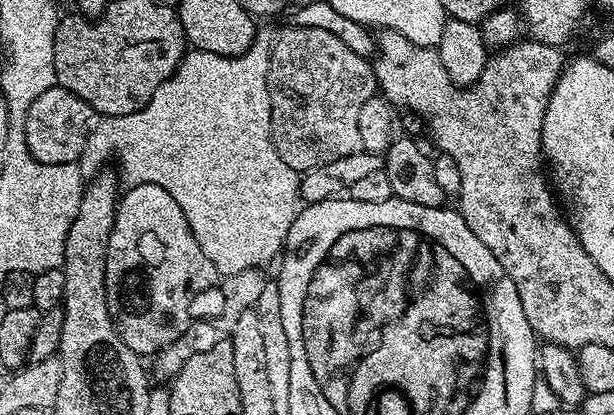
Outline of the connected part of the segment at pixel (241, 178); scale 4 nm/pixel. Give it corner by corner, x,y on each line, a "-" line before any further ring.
264,32
257,33
252,47
237,58
189,49
180,67
141,110
117,118
101,117
93,125
92,135
78,159
80,169
92,176
116,157
125,183
137,186
149,182
164,186
178,200
198,240
198,248
206,252
206,260
214,264
220,276
254,270
263,267
263,262
272,257
275,259
283,251
290,224
294,224
302,206
301,175
278,156
272,139
268,91
271,55
272,44

